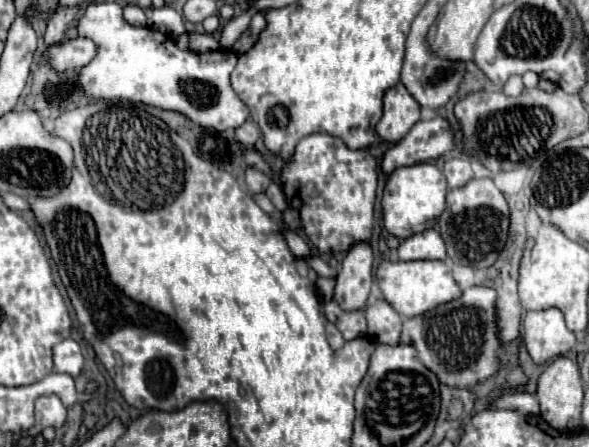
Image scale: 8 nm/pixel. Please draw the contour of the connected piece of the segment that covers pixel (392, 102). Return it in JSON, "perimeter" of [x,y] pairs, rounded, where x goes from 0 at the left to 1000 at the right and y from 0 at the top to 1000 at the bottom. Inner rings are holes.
{"perimeter":[[[677,183],[674,192],[660,197],[650,215],[650,260],[640,273],[637,291],[650,313],[671,322],[701,286],[705,273],[711,273],[711,255],[715,237]]]}

